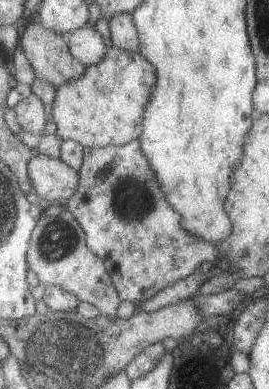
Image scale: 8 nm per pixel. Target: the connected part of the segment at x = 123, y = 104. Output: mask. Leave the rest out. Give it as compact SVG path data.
M113 45L104 61L89 66L79 80L59 87L54 109L58 135L63 140L73 139L84 148L125 146L140 140L156 83L158 69L141 51L131 52Z

